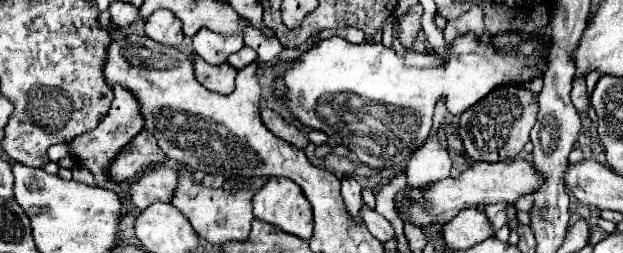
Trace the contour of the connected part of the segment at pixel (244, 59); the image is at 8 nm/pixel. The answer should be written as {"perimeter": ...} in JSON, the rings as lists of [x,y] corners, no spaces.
{"perimeter":[[[243,46],[241,50],[233,52],[233,54],[227,58],[227,62],[229,62],[233,68],[237,68],[237,70],[245,68],[245,66],[251,64],[253,60],[257,60],[257,52],[255,52],[253,48],[249,48],[249,46]]]}

